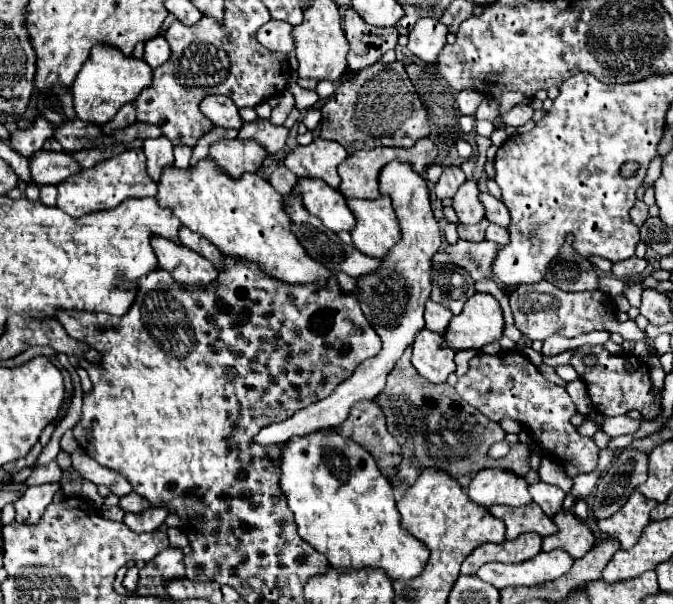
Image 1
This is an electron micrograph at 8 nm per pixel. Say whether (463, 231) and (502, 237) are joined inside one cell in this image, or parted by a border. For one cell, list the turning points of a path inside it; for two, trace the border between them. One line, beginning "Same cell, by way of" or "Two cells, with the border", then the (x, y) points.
Two cells, with the border (485, 239), (486, 230), (488, 229), (488, 226), (491, 223)

